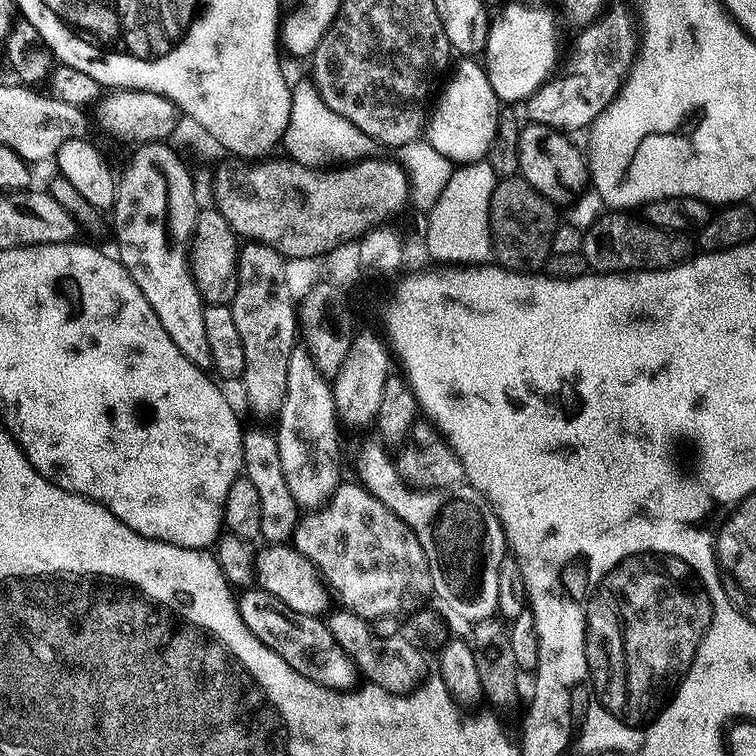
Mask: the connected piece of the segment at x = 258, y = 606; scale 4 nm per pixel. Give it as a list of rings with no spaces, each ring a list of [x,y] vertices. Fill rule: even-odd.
[[[255,586],[239,593],[238,607],[246,630],[250,630],[250,634],[254,634],[262,646],[278,654],[286,666],[298,670],[302,678],[337,690],[347,689],[357,683],[357,666],[338,646],[327,623],[319,615],[298,614],[298,610],[290,610],[286,602],[278,602],[274,594],[266,594]]]

